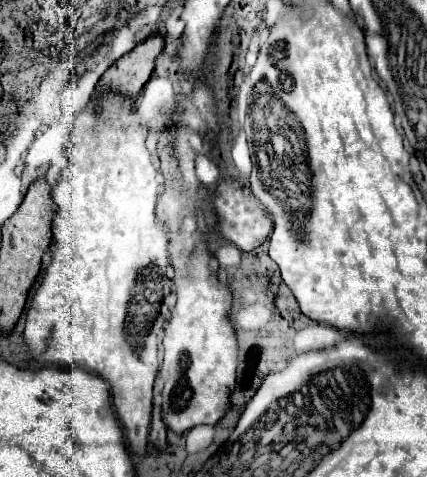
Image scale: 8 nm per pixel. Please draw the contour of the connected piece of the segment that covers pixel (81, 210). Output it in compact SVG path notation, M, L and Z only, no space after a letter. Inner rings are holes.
M104 93L96 99L100 105L92 107L90 103L78 113L76 121L74 121L74 129L70 135L70 141L66 145L66 157L68 157L68 167L62 169L62 177L58 181L58 185L52 191L52 199L56 203L56 217L52 221L52 233L54 233L54 259L48 265L48 269L44 271L44 275L40 277L40 281L34 287L32 293L32 301L26 313L26 329L24 329L24 339L34 355L36 361L40 363L60 363L60 365L78 365L78 367L86 367L90 371L96 371L102 379L106 379L112 387L112 401L114 407L118 411L118 419L124 425L126 431L126 441L130 445L130 449L138 455L144 455L146 449L146 441L148 441L148 427L150 427L150 413L152 413L152 385L154 385L154 377L156 377L156 369L158 369L158 361L144 361L144 357L148 357L148 349L144 349L144 353L132 353L132 349L128 349L128 341L124 341L124 333L120 333L120 325L124 325L124 313L128 313L128 309L132 309L134 303L134 287L132 285L168 285L168 279L164 277L164 269L168 265L168 235L166 229L162 227L162 223L156 219L156 201L158 195L162 191L162 183L158 179L158 169L152 163L152 153L146 147L146 137L148 137L148 129L144 125L136 125L130 127L130 117L134 113L134 97L118 97L118 93Z

